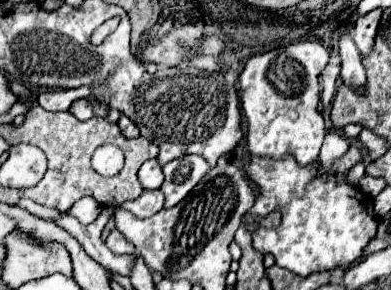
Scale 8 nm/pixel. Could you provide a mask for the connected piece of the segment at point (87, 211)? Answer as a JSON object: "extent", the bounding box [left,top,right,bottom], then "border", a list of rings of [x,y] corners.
{"extent":[67,197,101,223],"border":[[[83,197],[83,201],[77,201],[77,203],[73,205],[73,209],[67,211],[67,213],[75,215],[81,223],[93,223],[93,221],[97,219],[99,211],[101,211],[101,207],[97,205],[95,199],[91,199],[91,197]]]}

